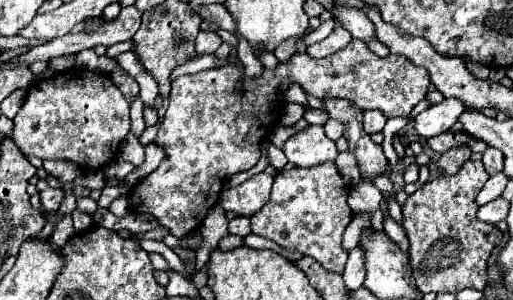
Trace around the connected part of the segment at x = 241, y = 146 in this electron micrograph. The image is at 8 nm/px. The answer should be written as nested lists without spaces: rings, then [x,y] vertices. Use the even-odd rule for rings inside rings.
[[[353,40],[343,50],[321,60],[295,54],[285,64],[279,64],[275,72],[265,70],[259,78],[245,76],[241,64],[225,64],[217,70],[181,76],[171,84],[169,106],[155,138],[167,156],[155,172],[133,186],[129,196],[133,212],[153,214],[177,238],[197,230],[207,210],[217,204],[223,180],[259,162],[261,143],[276,126],[279,110],[287,102],[283,92],[291,82],[301,84],[313,96],[347,98],[361,110],[375,108],[393,118],[409,116],[411,108],[425,98],[429,74],[425,68],[405,60],[405,56],[389,54],[379,58],[365,42]],[[347,88],[355,88],[355,100],[353,90]]]

